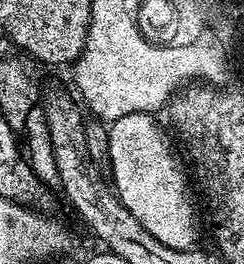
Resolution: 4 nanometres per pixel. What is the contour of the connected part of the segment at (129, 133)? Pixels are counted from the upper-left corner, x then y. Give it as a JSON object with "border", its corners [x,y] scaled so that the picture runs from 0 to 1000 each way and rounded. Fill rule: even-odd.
{"border":[[[566,424],[512,432],[451,473],[443,583],[463,727],[643,917],[697,939],[799,939],[799,788],[766,731],[775,667],[734,640],[684,515],[631,451],[631,436]]]}

